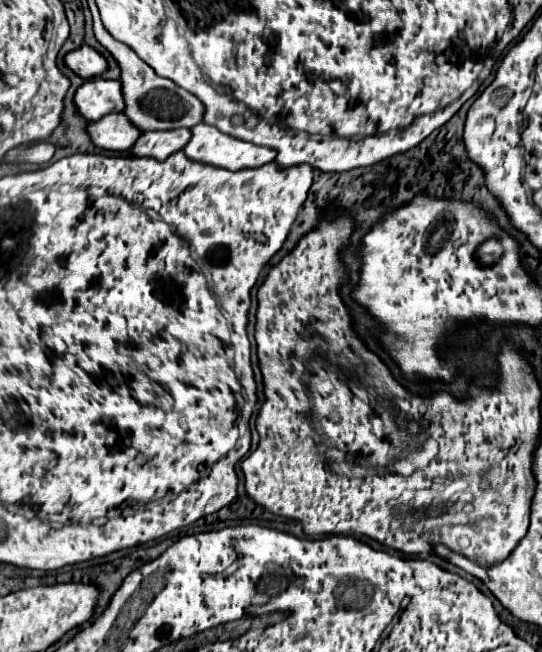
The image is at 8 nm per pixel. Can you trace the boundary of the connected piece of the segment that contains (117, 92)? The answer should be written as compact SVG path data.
M87 80L73 96L77 114L85 120L99 120L105 114L123 110L123 92L119 80Z

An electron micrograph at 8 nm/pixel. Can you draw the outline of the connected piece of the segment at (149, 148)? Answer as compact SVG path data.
M187 128L165 130L165 132L141 132L139 140L131 148L131 156L139 156L139 158L147 156L155 160L165 160L173 152L183 150L189 138L191 138L191 132Z

